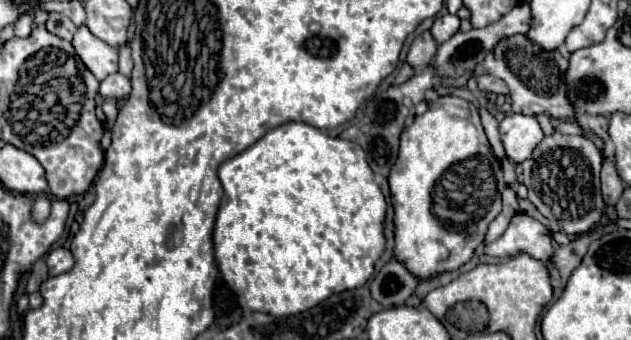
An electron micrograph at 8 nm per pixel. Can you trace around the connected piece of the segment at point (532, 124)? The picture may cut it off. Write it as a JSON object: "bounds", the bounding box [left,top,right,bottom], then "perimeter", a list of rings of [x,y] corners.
{"bounds":[500,114,544,164],"perimeter":[[[508,114],[500,122],[500,138],[508,158],[520,164],[532,156],[532,150],[542,142],[544,134],[534,116]]]}

